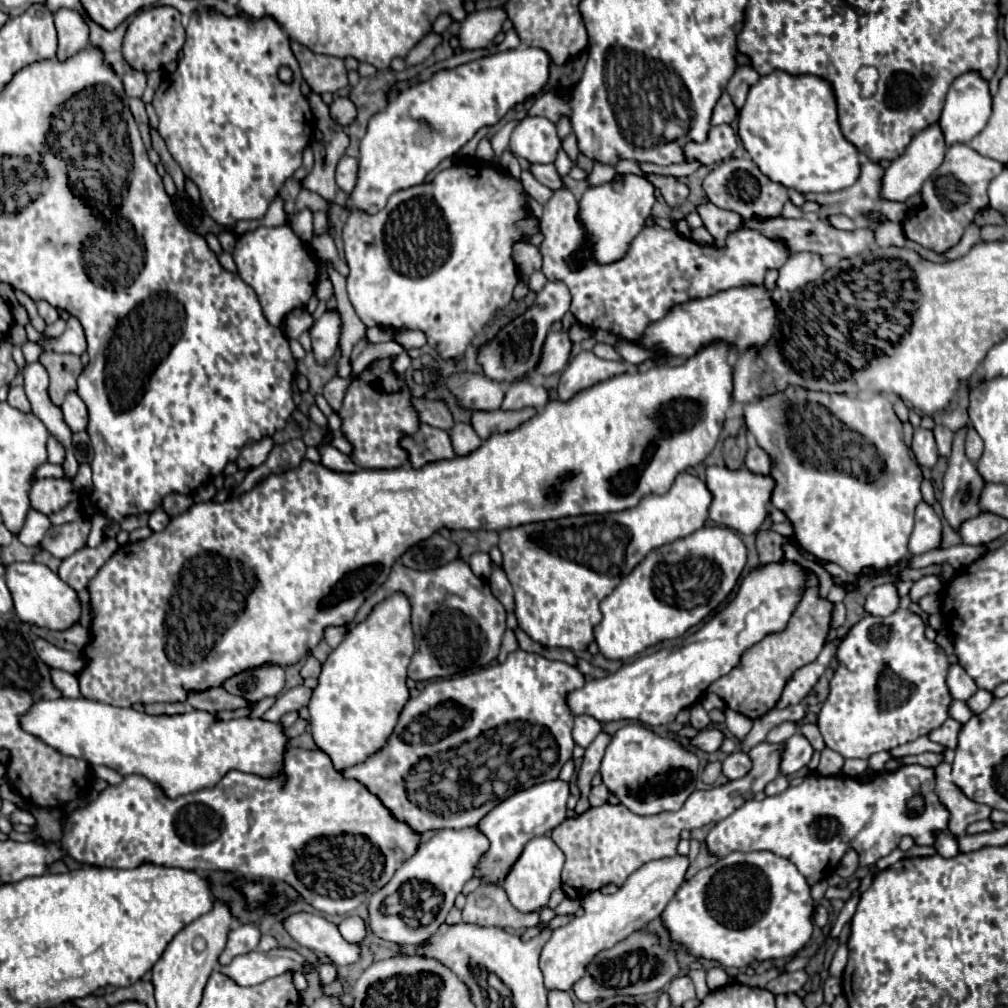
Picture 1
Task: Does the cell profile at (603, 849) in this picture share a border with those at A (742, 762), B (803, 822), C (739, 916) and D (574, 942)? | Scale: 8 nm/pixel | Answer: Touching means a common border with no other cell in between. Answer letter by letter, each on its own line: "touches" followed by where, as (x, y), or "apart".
A: touches (747, 771)
B: touches (732, 812)
C: apart
D: touches (644, 864)

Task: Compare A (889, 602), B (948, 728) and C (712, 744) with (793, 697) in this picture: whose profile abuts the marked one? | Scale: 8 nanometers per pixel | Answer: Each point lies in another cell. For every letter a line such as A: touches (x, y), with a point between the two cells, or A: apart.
A: apart
B: apart
C: apart

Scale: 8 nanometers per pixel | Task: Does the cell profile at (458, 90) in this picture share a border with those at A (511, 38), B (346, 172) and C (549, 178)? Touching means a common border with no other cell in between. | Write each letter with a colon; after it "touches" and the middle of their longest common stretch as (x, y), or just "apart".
A: touches (507, 49)
B: touches (357, 177)
C: apart

